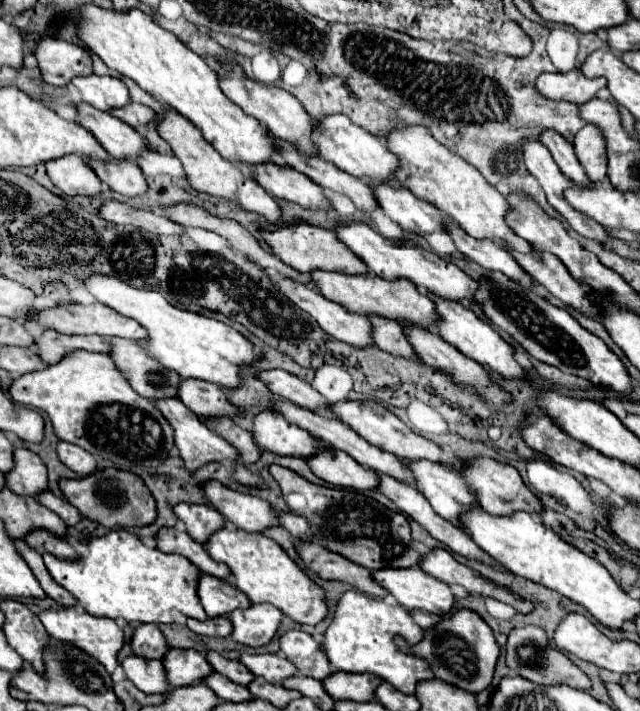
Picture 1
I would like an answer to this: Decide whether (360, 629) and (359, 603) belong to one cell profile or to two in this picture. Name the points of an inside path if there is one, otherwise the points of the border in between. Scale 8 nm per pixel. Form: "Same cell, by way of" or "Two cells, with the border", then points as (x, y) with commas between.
Same cell, by way of (358, 615)

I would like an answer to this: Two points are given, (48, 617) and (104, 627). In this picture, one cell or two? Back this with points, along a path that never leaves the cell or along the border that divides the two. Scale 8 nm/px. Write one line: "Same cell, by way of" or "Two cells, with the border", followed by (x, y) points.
Same cell, by way of (61, 630), (87, 621)

